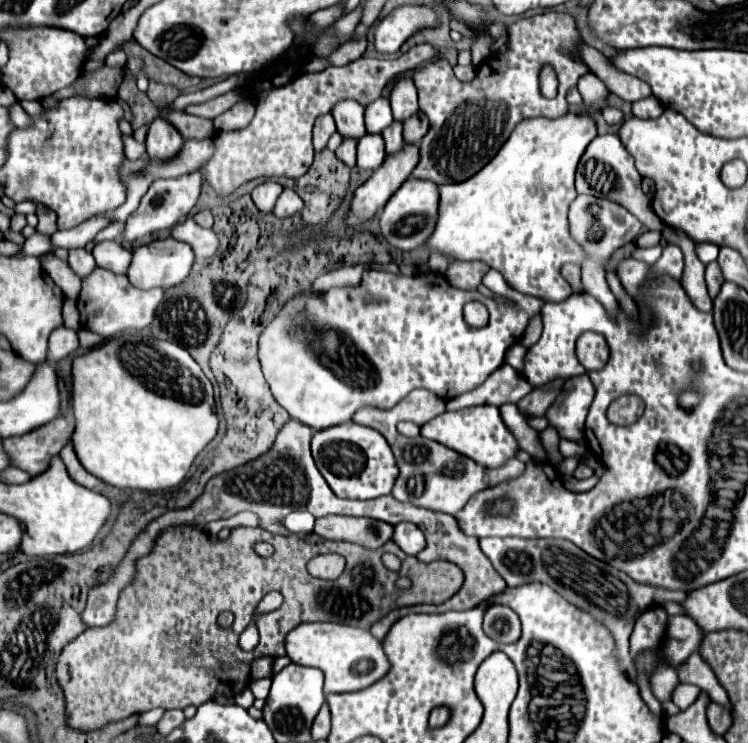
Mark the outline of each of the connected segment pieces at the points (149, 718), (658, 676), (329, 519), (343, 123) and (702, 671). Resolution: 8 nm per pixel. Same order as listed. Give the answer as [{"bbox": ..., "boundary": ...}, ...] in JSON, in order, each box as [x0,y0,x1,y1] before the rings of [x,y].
[{"bbox":[138,709,164,727],"boundary":[[[154,709],[154,711],[148,711],[148,713],[142,713],[138,719],[138,727],[152,727],[160,717],[164,715],[164,709]]]},{"bbox":[652,665,678,701],"boundary":[[[658,665],[652,677],[652,691],[656,697],[660,697],[660,701],[664,701],[666,697],[670,697],[674,685],[678,685],[678,675],[676,675],[676,667],[668,667],[668,665]]]},{"bbox":[314,515,394,549],"boundary":[[[324,515],[316,519],[314,533],[324,539],[350,541],[368,549],[378,549],[390,541],[394,527],[390,523],[368,519],[368,517],[346,517],[346,515]]]},{"bbox":[332,99,366,139],"boundary":[[[352,99],[338,101],[332,107],[332,117],[336,121],[336,127],[342,137],[354,137],[360,139],[366,131],[364,127],[364,107]]]},{"bbox":[678,653,732,711],"boundary":[[[692,653],[684,663],[678,665],[680,667],[680,681],[682,683],[696,683],[702,691],[708,691],[708,697],[714,701],[714,703],[720,703],[724,705],[726,709],[732,711],[730,707],[730,701],[728,701],[728,695],[724,693],[722,685],[714,679],[714,673],[712,669],[708,669],[704,665],[704,661],[700,659],[698,653]]]}]

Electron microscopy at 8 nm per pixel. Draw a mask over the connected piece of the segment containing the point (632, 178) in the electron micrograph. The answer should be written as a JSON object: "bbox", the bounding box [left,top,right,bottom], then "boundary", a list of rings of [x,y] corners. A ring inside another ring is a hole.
{"bbox":[576,133,664,231],"boundary":[[[610,133],[608,135],[598,135],[588,145],[588,149],[584,151],[584,157],[580,159],[578,171],[576,171],[576,191],[578,193],[590,195],[590,191],[592,191],[596,197],[610,199],[610,201],[622,205],[624,209],[628,209],[634,217],[638,217],[646,229],[660,231],[664,227],[664,223],[652,211],[650,199],[640,189],[640,181],[642,181],[642,177],[634,167],[632,155],[624,149],[624,145],[620,143],[620,137],[610,135]]]}

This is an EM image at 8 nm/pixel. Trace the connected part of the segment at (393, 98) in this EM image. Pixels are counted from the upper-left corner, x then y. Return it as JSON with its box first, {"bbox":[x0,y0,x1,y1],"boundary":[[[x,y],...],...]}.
{"bbox":[390,77,418,121],"boundary":[[[402,77],[400,81],[394,83],[390,91],[390,105],[394,119],[406,121],[412,113],[418,111],[418,97],[416,97],[416,87],[410,77]]]}

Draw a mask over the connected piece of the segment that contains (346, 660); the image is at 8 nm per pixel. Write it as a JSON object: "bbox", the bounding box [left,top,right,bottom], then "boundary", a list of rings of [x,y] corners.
{"bbox":[286,623,390,695],"boundary":[[[302,623],[286,637],[286,655],[292,663],[304,667],[318,667],[324,673],[324,695],[348,693],[370,687],[382,679],[390,663],[382,651],[382,643],[360,627],[340,623]]]}

